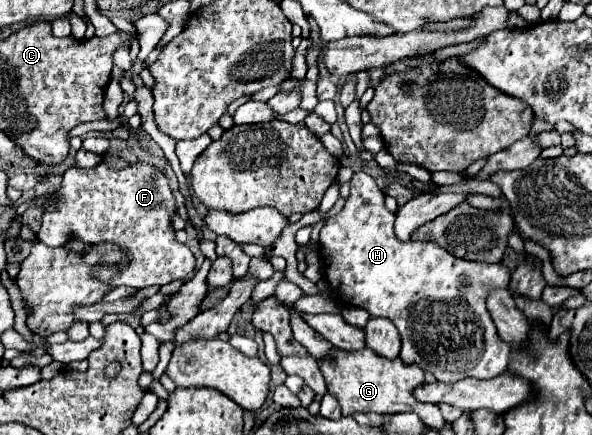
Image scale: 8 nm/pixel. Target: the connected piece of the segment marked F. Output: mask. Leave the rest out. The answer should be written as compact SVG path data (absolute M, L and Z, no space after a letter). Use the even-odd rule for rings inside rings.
M104 158L102 164L90 170L82 168L68 168L64 172L62 188L56 190L60 202L58 208L52 212L44 212L42 228L36 234L38 240L46 246L62 246L70 236L90 242L90 244L118 244L124 254L128 254L128 262L116 270L116 266L96 266L96 278L104 278L108 286L132 286L132 288L144 288L152 284L168 284L172 280L184 280L196 270L196 258L190 252L186 244L176 242L174 230L170 228L168 214L176 208L174 196L170 192L168 180L162 174L162 170L152 168L148 164L132 164L128 166L120 158Z

